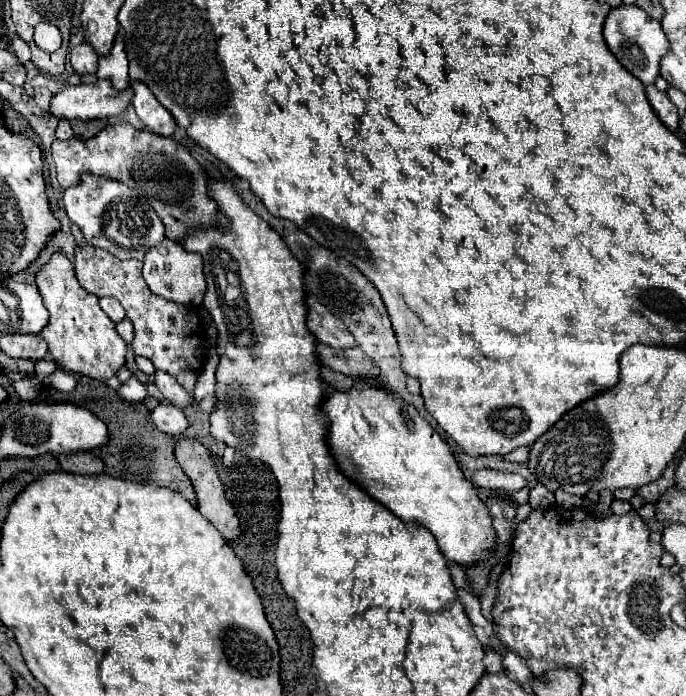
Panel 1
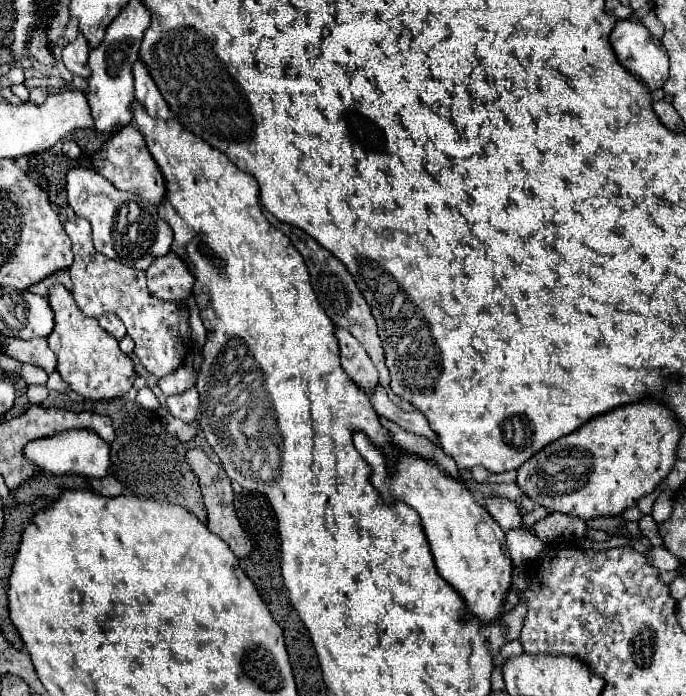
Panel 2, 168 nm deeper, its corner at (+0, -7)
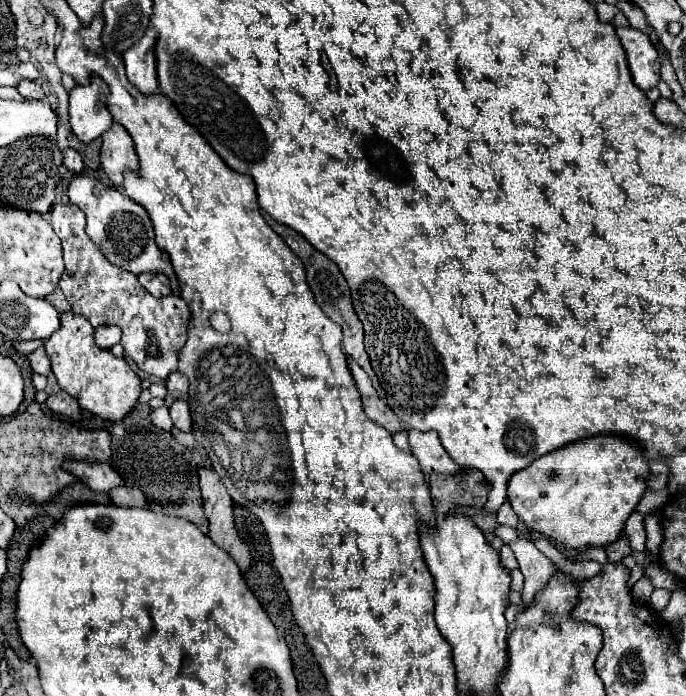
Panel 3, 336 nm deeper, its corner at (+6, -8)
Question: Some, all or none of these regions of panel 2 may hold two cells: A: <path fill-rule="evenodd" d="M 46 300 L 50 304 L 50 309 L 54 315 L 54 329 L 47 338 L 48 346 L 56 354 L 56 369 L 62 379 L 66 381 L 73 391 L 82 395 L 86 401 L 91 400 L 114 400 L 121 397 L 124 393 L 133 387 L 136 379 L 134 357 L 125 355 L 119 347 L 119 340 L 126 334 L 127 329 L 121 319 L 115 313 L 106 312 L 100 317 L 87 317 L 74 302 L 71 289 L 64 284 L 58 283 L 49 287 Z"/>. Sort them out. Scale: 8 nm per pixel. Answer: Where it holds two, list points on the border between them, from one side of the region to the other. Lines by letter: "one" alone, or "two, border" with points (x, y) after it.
A: two, border (97, 318), (97, 322), (118, 340)

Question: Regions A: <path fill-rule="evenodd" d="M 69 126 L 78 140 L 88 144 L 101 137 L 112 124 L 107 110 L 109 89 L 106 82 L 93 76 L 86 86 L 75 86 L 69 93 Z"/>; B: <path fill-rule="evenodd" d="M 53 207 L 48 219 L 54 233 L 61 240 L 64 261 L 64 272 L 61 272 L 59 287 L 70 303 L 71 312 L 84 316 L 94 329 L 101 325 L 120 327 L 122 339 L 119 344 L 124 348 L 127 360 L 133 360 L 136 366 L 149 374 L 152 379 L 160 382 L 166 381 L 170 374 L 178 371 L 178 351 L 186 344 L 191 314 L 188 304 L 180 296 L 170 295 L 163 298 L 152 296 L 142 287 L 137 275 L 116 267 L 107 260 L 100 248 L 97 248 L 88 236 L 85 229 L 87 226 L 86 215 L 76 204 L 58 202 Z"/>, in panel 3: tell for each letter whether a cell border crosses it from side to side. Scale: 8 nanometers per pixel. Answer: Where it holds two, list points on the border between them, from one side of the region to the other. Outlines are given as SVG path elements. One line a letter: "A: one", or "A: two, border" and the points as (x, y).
A: one
B: one

